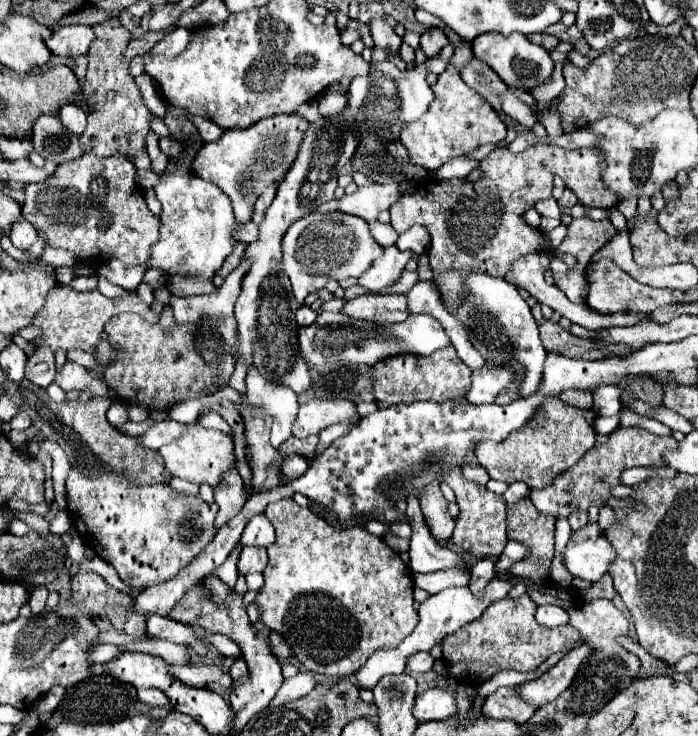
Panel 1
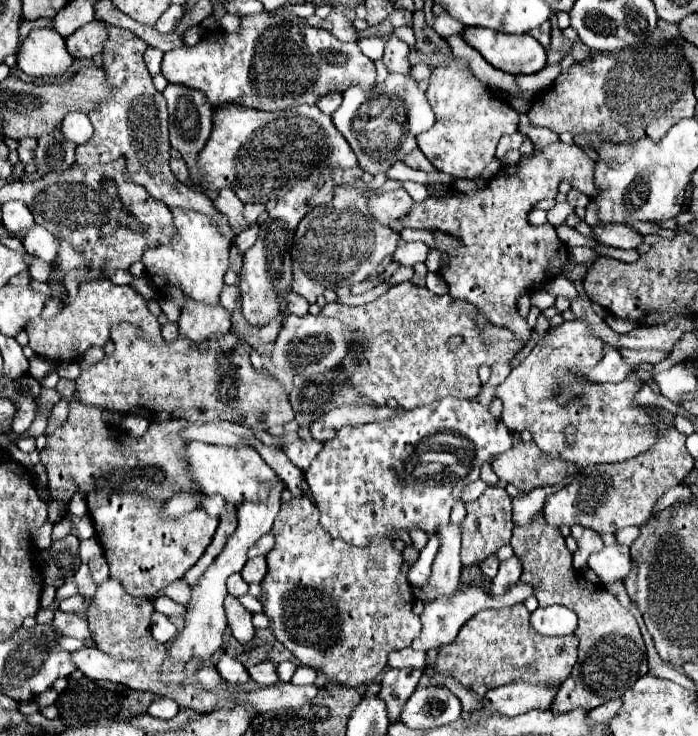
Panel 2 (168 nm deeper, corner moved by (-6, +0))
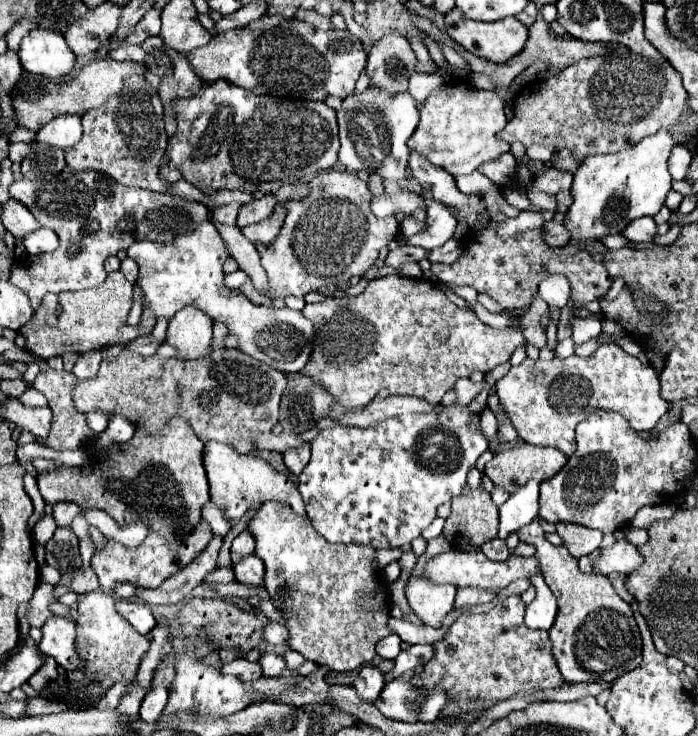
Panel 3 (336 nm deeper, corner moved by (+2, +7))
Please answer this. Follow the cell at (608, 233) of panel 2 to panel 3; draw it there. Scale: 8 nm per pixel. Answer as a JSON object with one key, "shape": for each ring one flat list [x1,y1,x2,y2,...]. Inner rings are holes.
{"shape":[[651,216,637,218,623,230,623,236,631,242,653,242,653,238,657,236,657,224]]}

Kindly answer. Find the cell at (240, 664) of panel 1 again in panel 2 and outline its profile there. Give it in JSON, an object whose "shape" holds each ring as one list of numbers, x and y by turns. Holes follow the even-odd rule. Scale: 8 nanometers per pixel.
{"shape":[[265,661,265,663,257,663,257,665,251,665,247,667,251,679,255,683,259,683,261,687,269,687,273,683,277,683,277,677,275,677,275,663,271,661]]}

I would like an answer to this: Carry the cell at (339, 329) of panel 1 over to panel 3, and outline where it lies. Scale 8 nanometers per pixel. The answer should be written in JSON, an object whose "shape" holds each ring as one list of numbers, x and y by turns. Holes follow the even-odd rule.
{"shape":[[203,222,195,232,179,236,173,244,135,242,127,250,127,256,139,264,139,278,135,284,143,292,143,310,151,310,155,318,171,320,181,308,197,306,209,314,211,320,221,320,227,326,229,334,237,338,237,350,243,354,285,374,299,372,307,364,313,350,313,322,287,306,257,306,239,290,229,290,223,280,223,264,229,252,211,222]]}

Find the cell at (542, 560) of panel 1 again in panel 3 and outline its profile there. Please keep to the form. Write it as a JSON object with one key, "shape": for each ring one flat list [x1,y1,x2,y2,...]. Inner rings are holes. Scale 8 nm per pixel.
{"shape":[[539,520,517,530,521,542,533,544,537,548,537,560,541,564,543,578,557,596,559,612,555,624,549,630,553,644,553,656,567,682,595,682,595,680,615,680,621,674,637,668,641,664,641,636,637,622,633,618,631,606,619,598,607,576,583,574,577,560,567,552,565,546,553,546,545,540,545,532]]}

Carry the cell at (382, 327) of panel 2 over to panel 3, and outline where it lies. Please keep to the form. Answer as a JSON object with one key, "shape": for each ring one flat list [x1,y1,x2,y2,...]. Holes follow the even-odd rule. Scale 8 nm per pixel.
{"shape":[[399,274,369,280,359,296,327,298,319,304,305,304,303,314,313,322,317,332,309,364,305,364,301,374,317,382,335,398,335,402,349,410,365,408,381,388,387,388,391,394,417,396,429,404,439,404,443,394,451,390,459,378,467,378,473,370,489,372,495,366,509,362,517,344,523,342,523,334,517,328,491,328,483,324,475,312,457,308,429,280,405,278],[439,332,445,332,447,338,441,340]]}

